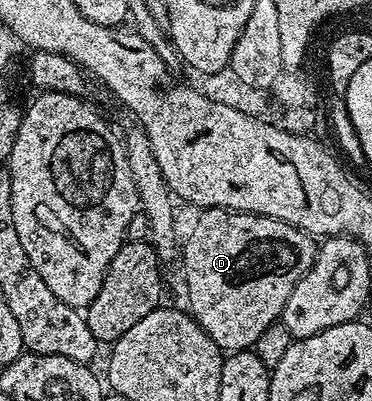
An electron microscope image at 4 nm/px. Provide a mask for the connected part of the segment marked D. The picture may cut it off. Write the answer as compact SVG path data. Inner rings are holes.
M205 209L200 214L198 223L195 224L194 231L188 238L182 241L182 259L184 255L184 285L188 288L188 305L193 317L199 321L200 326L214 339L214 343L221 351L248 351L255 346L256 340L272 324L281 320L286 299L294 291L294 287L306 275L308 268L316 261L318 245L313 234L304 232L303 229L295 229L293 225L287 225L284 221L279 221L276 217L262 217L254 213L238 213L227 209Z

